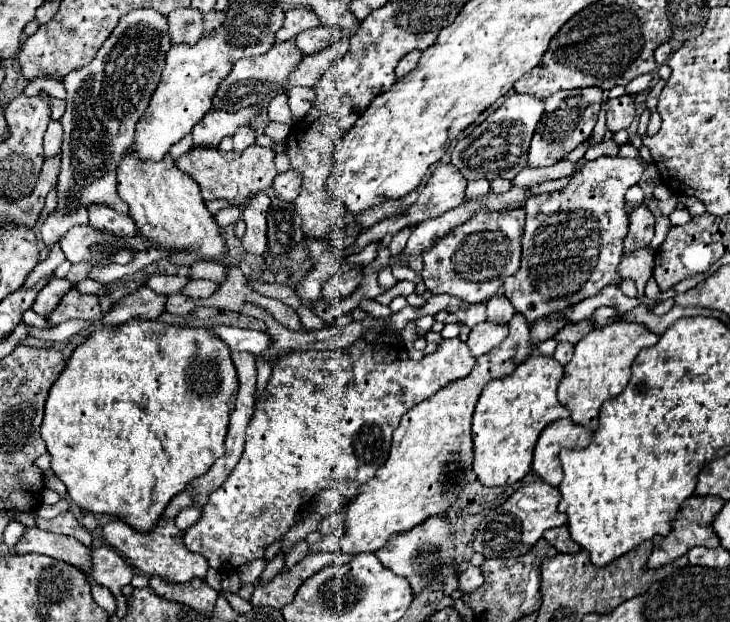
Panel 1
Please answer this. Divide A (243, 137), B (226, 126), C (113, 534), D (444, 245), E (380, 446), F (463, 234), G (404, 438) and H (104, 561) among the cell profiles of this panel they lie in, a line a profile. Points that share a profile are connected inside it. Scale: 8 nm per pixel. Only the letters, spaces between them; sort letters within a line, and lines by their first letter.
A
B
C
D F
E
G
H

